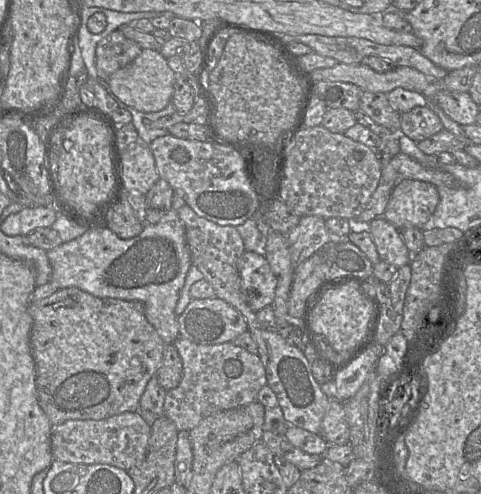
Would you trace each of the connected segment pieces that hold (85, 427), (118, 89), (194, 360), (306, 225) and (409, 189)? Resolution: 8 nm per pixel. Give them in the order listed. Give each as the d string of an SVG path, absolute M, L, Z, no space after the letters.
M124 412L103 420L67 420L52 425L53 458L72 464L108 464L129 470L147 453L151 427L139 412Z
M143 49L131 63L110 75L108 84L113 93L125 104L141 112L158 112L172 100L176 73L169 67L167 59L159 52Z
M179 336L173 345L182 359L183 378L176 388L167 391L164 415L174 423L178 432L189 432L213 413L257 401L259 391L267 385L266 370L259 355L232 342L197 344Z
M302 216L299 224L287 234L287 239L291 262L293 268L296 268L334 237L328 231L322 217Z
M400 179L392 189L384 219L396 229L422 226L429 220L439 203L437 188L413 179Z

